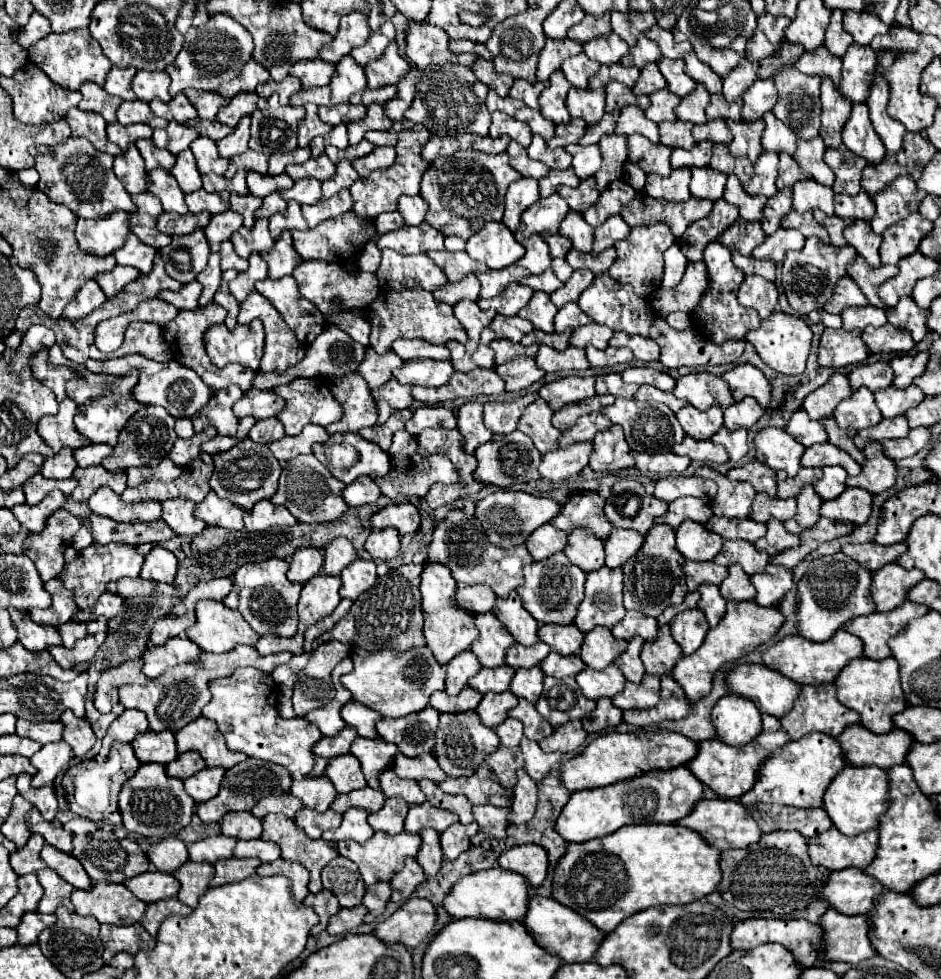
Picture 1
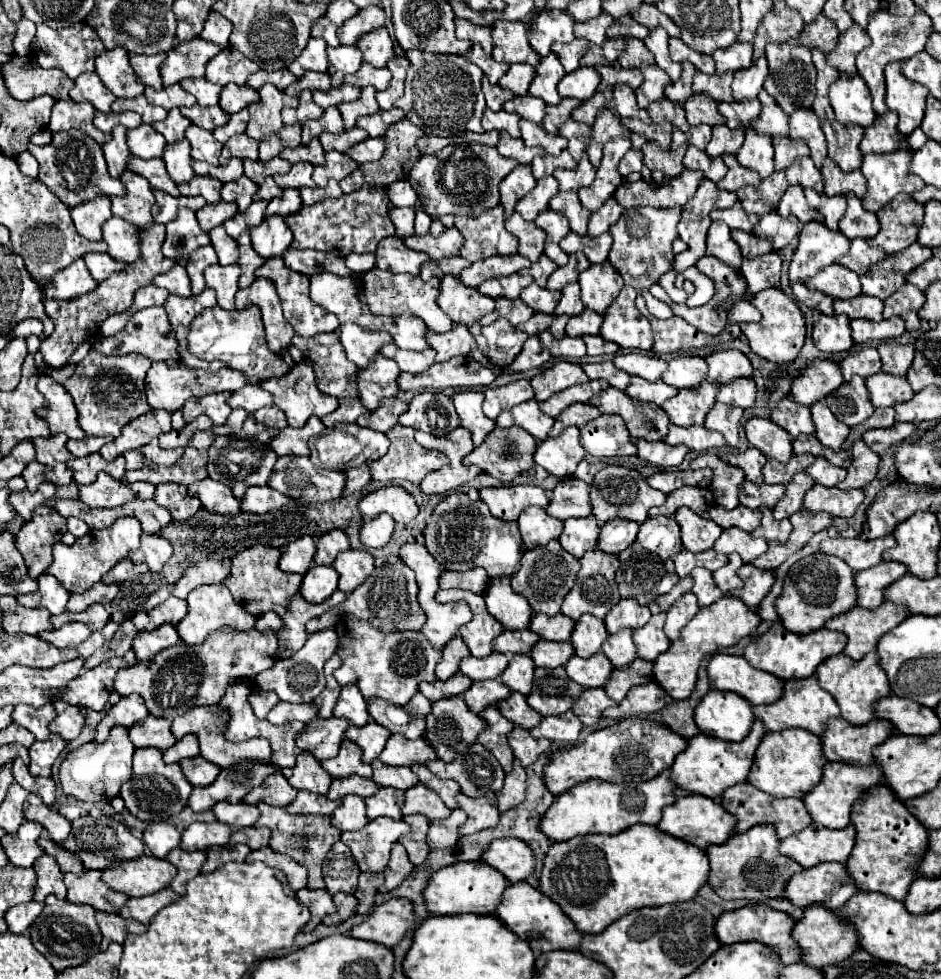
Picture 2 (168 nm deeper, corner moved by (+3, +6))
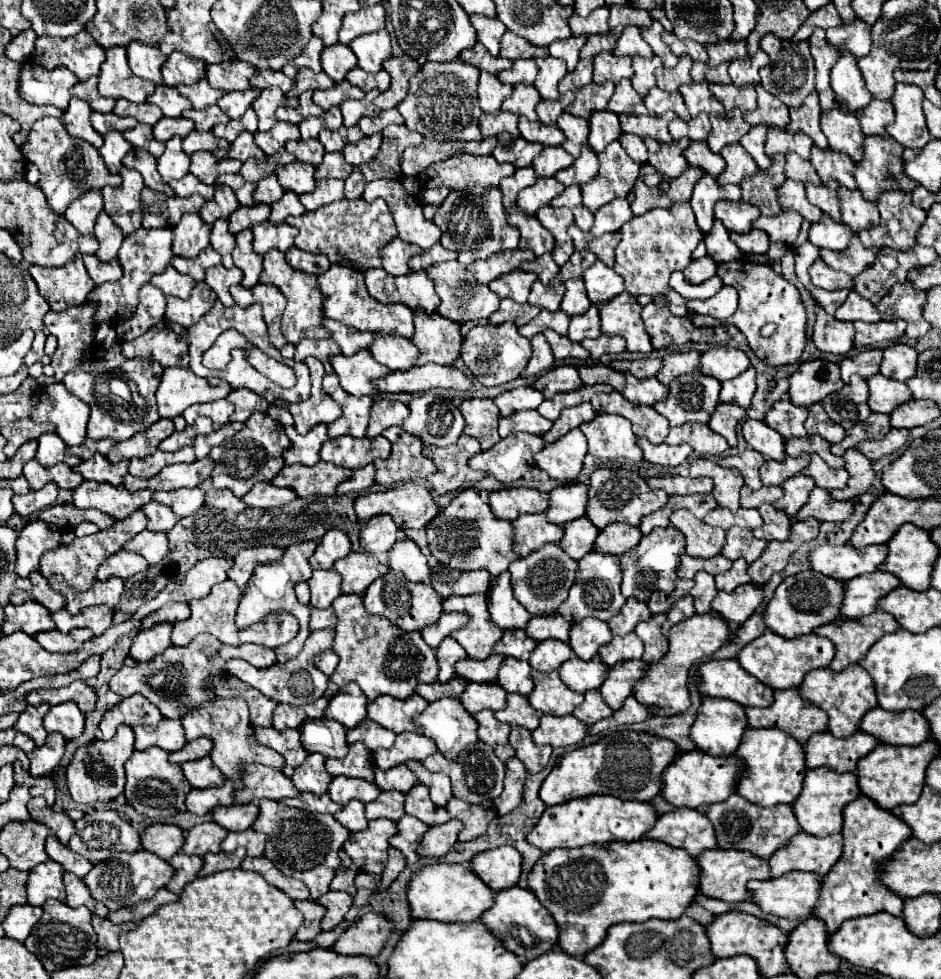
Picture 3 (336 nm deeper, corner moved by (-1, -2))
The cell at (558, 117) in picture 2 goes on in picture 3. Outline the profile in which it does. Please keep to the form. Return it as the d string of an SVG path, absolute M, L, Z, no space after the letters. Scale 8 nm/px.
M566 92L558 100L542 100L536 106L536 112L538 112L540 122L542 124L554 124L558 120L558 116L564 112L564 108L568 104L572 104L572 100L574 100L574 92Z

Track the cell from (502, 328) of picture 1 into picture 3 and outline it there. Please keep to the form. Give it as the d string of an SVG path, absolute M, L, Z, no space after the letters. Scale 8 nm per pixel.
M504 298L500 302L500 308L488 318L492 324L502 324L502 322L508 322L512 320L516 326L522 326L526 322L530 322L532 318L536 318L540 314L540 308L536 306L530 306L530 304L518 304L510 298Z

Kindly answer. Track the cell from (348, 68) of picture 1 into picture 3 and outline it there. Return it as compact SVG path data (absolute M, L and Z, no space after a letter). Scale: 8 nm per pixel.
M332 44L322 48L322 70L336 82L344 80L346 74L356 66L356 56L346 44Z

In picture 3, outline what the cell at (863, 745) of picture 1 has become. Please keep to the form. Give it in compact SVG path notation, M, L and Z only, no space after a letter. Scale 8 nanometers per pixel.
M820 732L810 736L810 740L804 744L804 758L806 768L834 768L836 772L854 772L856 762L872 752L880 742L866 734L856 732L850 738L834 738L830 732Z

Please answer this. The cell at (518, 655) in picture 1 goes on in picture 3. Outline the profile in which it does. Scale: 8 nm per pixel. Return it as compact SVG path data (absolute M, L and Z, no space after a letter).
M512 628L512 630L504 630L502 638L494 644L492 650L496 654L502 654L502 656L513 656L515 658L528 660L530 652L532 652L534 648L536 648L536 642L530 640L524 630Z

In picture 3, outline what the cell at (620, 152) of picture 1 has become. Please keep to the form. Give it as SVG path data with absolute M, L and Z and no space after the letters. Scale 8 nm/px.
M594 110L590 114L590 134L588 134L588 146L598 154L606 148L606 144L618 140L618 136L622 134L620 130L620 122L618 116L614 112L608 110Z

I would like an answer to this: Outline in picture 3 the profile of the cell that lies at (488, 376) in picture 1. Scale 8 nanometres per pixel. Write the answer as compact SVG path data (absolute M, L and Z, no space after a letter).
M424 364L414 366L410 370L394 370L382 378L374 380L374 386L380 394L398 394L398 392L420 392L430 388L456 388L468 390L470 378L456 368L438 366L438 364Z

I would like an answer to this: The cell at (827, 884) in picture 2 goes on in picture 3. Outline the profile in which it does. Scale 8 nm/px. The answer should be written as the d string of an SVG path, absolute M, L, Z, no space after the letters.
M786 872L770 880L752 880L748 882L750 900L766 914L774 914L780 918L790 918L790 920L804 920L812 916L812 910L820 892L820 880L822 876L814 876L810 872Z

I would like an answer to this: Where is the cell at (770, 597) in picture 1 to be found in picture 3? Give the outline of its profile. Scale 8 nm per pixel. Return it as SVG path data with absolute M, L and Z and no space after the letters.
M742 584L734 592L718 592L716 600L712 602L712 610L724 616L728 622L744 624L748 616L760 606L764 594L762 588L756 584Z

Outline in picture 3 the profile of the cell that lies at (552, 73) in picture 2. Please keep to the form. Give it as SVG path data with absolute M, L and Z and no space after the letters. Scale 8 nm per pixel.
M548 56L548 58L538 58L536 64L540 68L540 72L534 80L536 90L540 92L540 96L544 100L556 100L560 96L558 94L558 80L568 72L566 62Z

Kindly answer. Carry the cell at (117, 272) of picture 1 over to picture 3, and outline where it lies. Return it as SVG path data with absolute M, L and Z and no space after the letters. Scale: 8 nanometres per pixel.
M84 256L84 266L96 286L122 278L122 266L118 264L118 260L102 262L96 256Z

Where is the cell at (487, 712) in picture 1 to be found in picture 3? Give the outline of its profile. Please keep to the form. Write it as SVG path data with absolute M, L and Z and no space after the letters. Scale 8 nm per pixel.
M470 682L466 690L460 696L462 706L470 712L476 714L484 708L488 710L502 710L506 704L506 692L498 684L476 684Z

